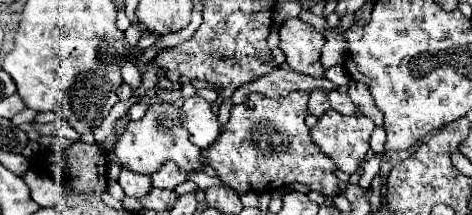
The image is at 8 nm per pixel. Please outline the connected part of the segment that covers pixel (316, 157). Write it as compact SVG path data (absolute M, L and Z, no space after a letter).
M291 92L279 100L263 94L249 94L245 104L231 108L225 132L209 146L209 166L213 166L219 178L239 194L271 192L293 182L301 182L323 196L337 194L339 180L335 176L335 164L313 144L305 124L307 100L307 92Z

